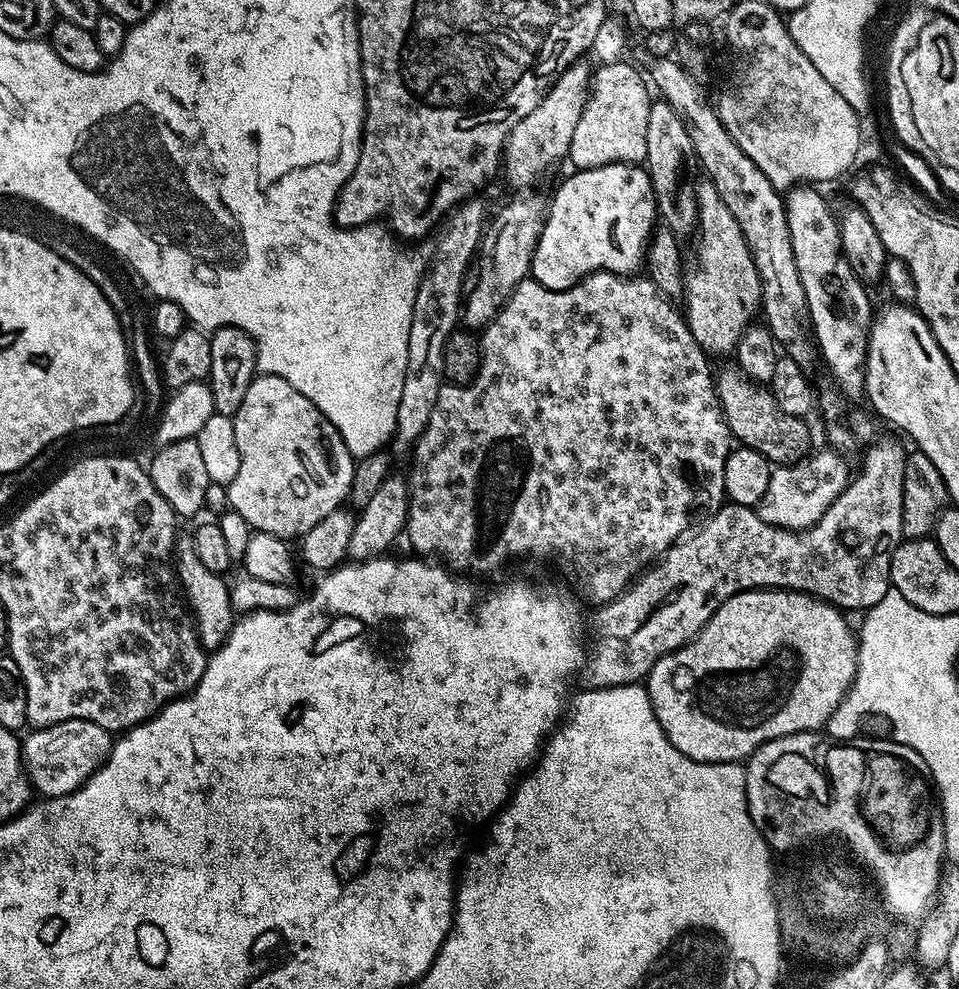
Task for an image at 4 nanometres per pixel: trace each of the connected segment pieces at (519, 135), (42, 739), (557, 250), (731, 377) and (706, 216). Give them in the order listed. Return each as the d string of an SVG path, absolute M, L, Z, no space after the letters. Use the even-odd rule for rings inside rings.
M584 62L571 64L554 82L554 86L522 118L508 131L508 141L502 149L502 176L516 187L516 190L528 190L531 184L536 184L548 172L551 164L556 164L567 157L570 142L574 138L574 126L578 126L578 118L582 118L582 110L588 101L590 85L594 72L587 68Z
M67 720L29 733L22 740L24 770L29 784L44 798L65 796L81 788L103 766L114 743L113 733L89 720Z
M607 164L601 168L582 168L571 173L573 176L568 176L560 184L560 189L553 194L552 200L550 196L550 203L546 208L546 215L544 217L544 228L540 231L540 237L536 243L536 249L532 251L532 271L530 273L531 279L536 280L542 286L546 286L546 290L566 290L573 288L581 280L585 280L594 272L613 272L615 276L631 277L633 274L641 271L642 265L646 260L646 253L648 251L648 242L652 239L652 233L658 224L658 209L656 206L656 195L652 189L652 183L648 177L647 171L643 167L634 164Z
M739 366L724 368L715 373L716 396L720 400L720 409L728 428L737 441L746 441L752 448L773 465L796 464L807 459L814 452L812 432L804 425L805 421L783 413L765 385L749 380ZM748 436L748 440L746 439Z
M701 179L700 185L695 185L696 205L698 206L698 218L696 219L696 265L687 269L684 277L684 294L682 297L683 307L686 309L688 328L694 334L698 346L709 357L724 356L735 353L742 334L757 319L761 311L760 295L760 271L754 266L752 255L748 249L748 243L744 237L742 226L730 214L730 206L722 202L718 190L712 185L711 180Z

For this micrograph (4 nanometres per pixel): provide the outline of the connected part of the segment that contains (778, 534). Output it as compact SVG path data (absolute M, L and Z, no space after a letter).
M880 438L868 445L862 456L864 466L860 473L857 476L855 473L854 479L838 494L837 500L822 514L820 521L800 531L768 525L755 507L725 503L695 531L673 544L662 559L653 563L635 583L625 588L617 600L611 600L599 609L600 629L596 637L590 640L586 652L582 669L583 687L591 690L641 683L654 662L689 644L703 630L705 622L739 592L750 592L757 588L806 592L827 600L841 610L867 610L882 602L892 588L890 566L894 550L904 538L902 514L907 455L907 449L904 450L896 440Z

